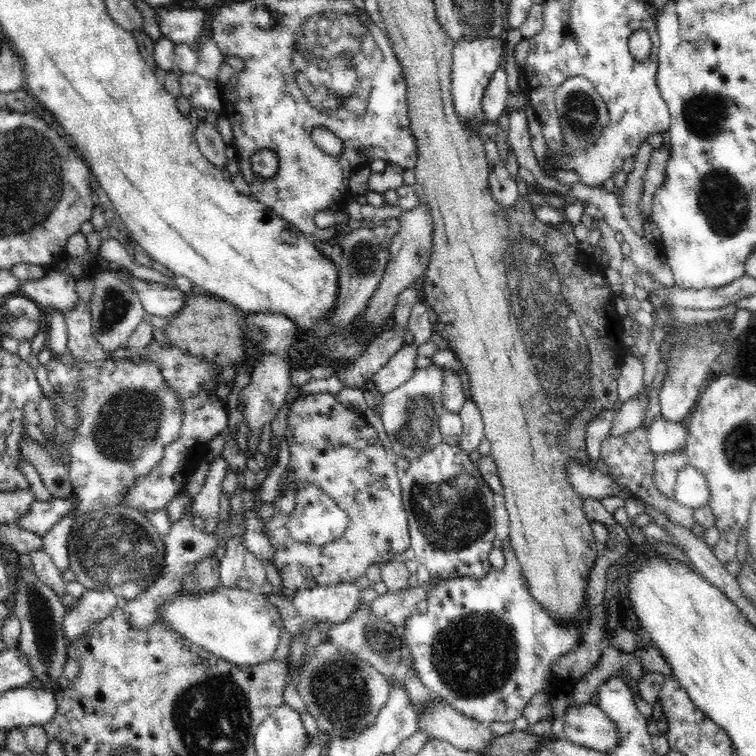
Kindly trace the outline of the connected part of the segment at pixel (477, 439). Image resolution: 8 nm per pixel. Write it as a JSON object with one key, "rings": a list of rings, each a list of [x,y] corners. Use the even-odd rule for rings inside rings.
{"rings":[[[466,397],[466,402],[462,406],[459,414],[463,421],[464,432],[459,446],[466,455],[478,450],[480,443],[485,438],[485,425],[482,421],[482,414],[478,411],[478,406],[470,397]]]}

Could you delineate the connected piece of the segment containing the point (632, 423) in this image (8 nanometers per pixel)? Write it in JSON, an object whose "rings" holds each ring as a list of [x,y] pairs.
{"rings":[[[642,385],[636,396],[625,400],[620,406],[618,413],[614,415],[610,436],[626,436],[626,433],[643,427],[646,411],[648,410],[648,400],[650,400],[650,385]]]}

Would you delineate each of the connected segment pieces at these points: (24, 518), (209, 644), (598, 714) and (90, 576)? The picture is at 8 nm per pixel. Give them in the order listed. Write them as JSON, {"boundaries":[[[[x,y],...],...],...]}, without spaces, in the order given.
{"boundaries":[[[[74,496],[68,499],[52,498],[49,502],[34,500],[30,508],[15,520],[15,526],[38,535],[46,534],[64,515],[75,507]]],[[[221,584],[216,590],[180,594],[166,600],[158,610],[158,621],[168,629],[176,629],[194,645],[223,658],[232,664],[256,666],[270,662],[276,654],[284,620],[274,604],[257,589],[224,588]]],[[[572,704],[562,717],[565,738],[574,744],[606,753],[620,742],[618,725],[598,705]]],[[[126,505],[107,506],[91,513],[80,514],[72,525],[71,537],[68,538],[68,553],[70,554],[70,571],[74,572],[74,579],[84,587],[92,590],[112,589],[117,596],[131,601],[139,596],[143,590],[152,586],[157,576],[164,568],[164,541],[139,510]]]]}

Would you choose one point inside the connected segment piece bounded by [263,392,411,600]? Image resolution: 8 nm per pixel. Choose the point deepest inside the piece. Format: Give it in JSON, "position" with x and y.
{"position":[331,447]}

